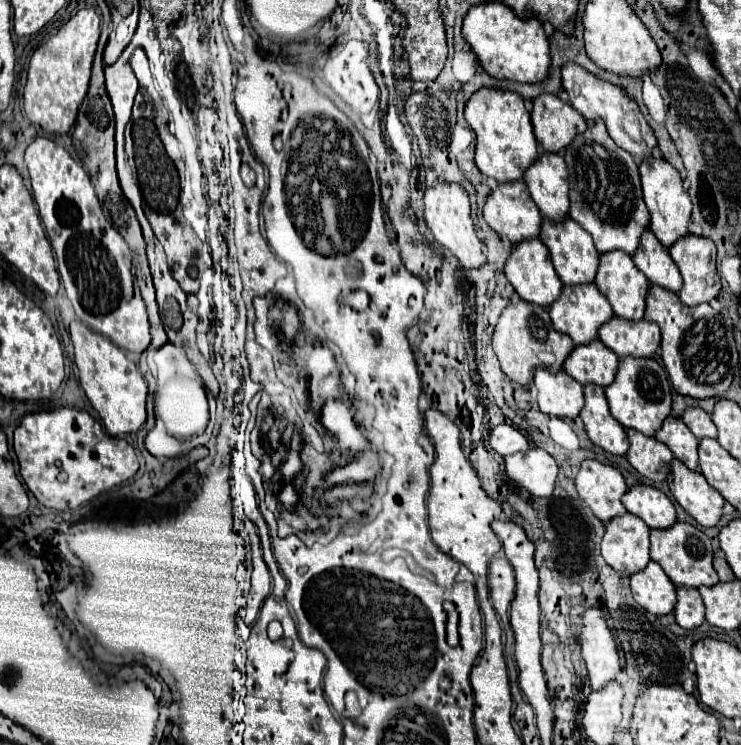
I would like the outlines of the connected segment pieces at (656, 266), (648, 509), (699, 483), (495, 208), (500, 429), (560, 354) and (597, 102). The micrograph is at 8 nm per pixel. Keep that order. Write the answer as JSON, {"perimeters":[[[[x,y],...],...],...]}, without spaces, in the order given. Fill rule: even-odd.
{"perimeters":[[[[644,230],[640,236],[640,246],[636,248],[636,254],[632,254],[632,260],[638,270],[650,280],[650,284],[658,284],[672,292],[678,292],[682,288],[678,266],[672,262],[668,248],[664,248],[650,230]]],[[[634,484],[622,498],[628,512],[642,518],[650,528],[668,528],[676,522],[676,510],[670,498],[646,484]]],[[[672,460],[670,492],[678,504],[702,526],[714,526],[722,516],[722,494],[712,488],[702,472],[694,472],[684,462]]],[[[522,180],[498,184],[486,198],[484,220],[492,230],[508,236],[510,242],[520,242],[540,234],[542,214],[536,204],[522,200],[520,192],[526,190]]],[[[500,424],[490,432],[490,446],[500,454],[500,456],[508,456],[508,454],[516,454],[516,452],[524,452],[528,450],[528,440],[526,436],[514,428],[512,424]]],[[[518,300],[518,302],[510,302],[500,314],[496,330],[492,334],[492,346],[500,360],[502,370],[514,382],[528,386],[532,382],[536,368],[546,368],[550,372],[562,370],[562,364],[566,356],[572,352],[574,342],[566,334],[560,334],[558,330],[554,330],[546,308]]],[[[568,62],[568,66],[564,66],[562,70],[562,88],[568,92],[570,104],[592,124],[596,118],[602,118],[608,126],[610,136],[614,138],[614,142],[628,150],[636,160],[640,160],[642,156],[650,156],[652,148],[656,146],[656,136],[654,130],[650,128],[650,124],[646,122],[646,118],[640,114],[640,106],[628,98],[628,94],[612,84],[612,82],[604,82],[602,78],[596,78],[594,74],[588,74],[588,70],[584,70],[582,66],[576,66],[572,62]]]]}

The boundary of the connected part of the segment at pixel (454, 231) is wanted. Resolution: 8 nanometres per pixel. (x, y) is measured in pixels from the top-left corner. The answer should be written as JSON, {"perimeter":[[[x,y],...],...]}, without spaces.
{"perimeter":[[[446,182],[442,186],[426,188],[424,192],[424,220],[434,234],[436,242],[440,242],[444,248],[448,248],[464,268],[480,268],[486,262],[486,256],[482,252],[482,244],[476,236],[474,222],[470,218],[470,202],[468,192],[460,184]]]}

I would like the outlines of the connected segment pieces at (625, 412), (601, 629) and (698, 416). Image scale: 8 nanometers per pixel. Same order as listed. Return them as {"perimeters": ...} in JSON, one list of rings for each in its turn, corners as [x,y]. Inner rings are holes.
{"perimeters":[[[[622,358],[614,382],[606,386],[606,398],[610,412],[624,428],[640,430],[646,436],[654,436],[672,406],[668,374],[654,358]]],[[[598,608],[584,614],[584,630],[580,636],[582,658],[586,660],[592,690],[604,688],[620,672],[620,656],[616,642]]],[[[698,406],[686,408],[686,412],[682,414],[682,420],[698,440],[700,438],[716,438],[716,426],[710,420],[710,414],[704,412],[702,408],[698,408]]]]}

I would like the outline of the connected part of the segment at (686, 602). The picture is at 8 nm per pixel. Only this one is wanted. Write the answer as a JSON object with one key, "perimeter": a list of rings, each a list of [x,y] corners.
{"perimeter":[[[678,586],[678,602],[674,608],[676,622],[682,628],[696,628],[704,622],[704,602],[698,590],[688,590],[688,586]]]}

